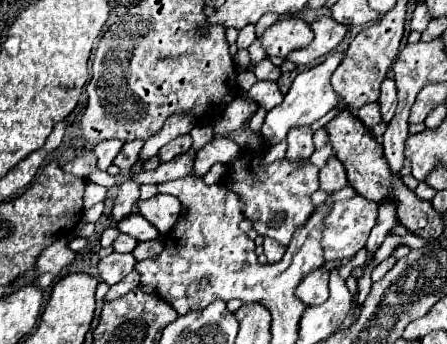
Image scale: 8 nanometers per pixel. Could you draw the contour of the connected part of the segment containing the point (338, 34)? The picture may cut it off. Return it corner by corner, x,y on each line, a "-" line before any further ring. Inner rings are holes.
323,16
323,18
319,18
317,22
313,22
311,28
313,28
313,32
315,32
317,44
315,44
315,40
313,40
307,48
297,50
299,54
289,54
287,60
297,62
299,66
301,66
301,64
309,64
309,62
313,62
315,58
325,56
325,54
329,54
333,48
337,48
337,46
341,44
341,40
343,40
343,38
347,36
347,32
349,32
349,28
347,28
345,24
337,24
337,22
335,22
333,18
329,18
329,16

